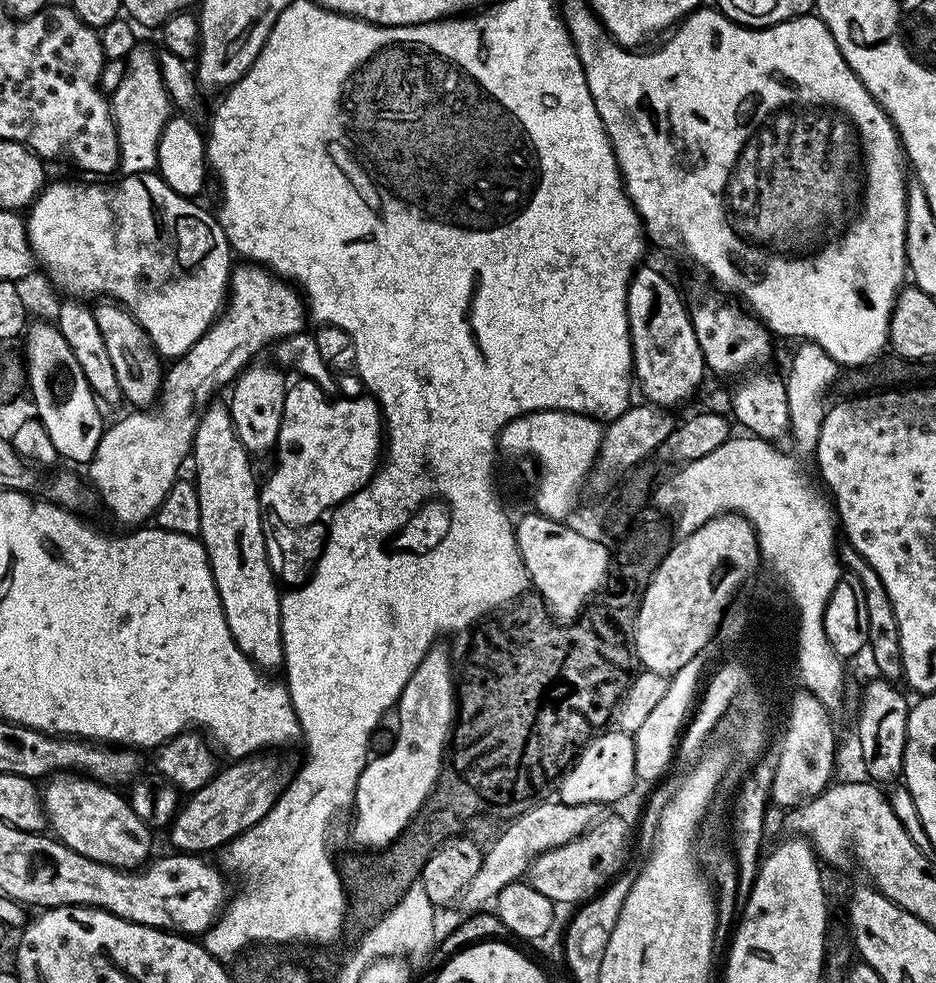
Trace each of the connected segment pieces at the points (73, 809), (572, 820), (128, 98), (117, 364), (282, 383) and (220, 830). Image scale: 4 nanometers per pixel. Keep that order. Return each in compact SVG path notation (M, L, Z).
M52 778L43 789L44 815L51 831L70 850L106 866L135 870L149 859L152 836L149 825L134 814L115 787L98 784L91 778Z
M537 802L527 812L515 817L512 824L482 855L482 866L478 874L466 886L462 904L468 910L480 910L491 905L499 892L511 883L519 881L527 873L531 864L546 851L554 850L572 839L578 839L602 816L601 805L598 804L544 804Z
M137 43L126 57L120 86L111 93L112 117L119 136L120 167L123 175L153 171L157 162L158 138L172 115L172 103L162 84L157 55Z
M100 302L94 311L98 328L106 342L107 353L110 354L114 374L117 375L118 386L121 387L123 399L137 409L144 410L157 403L162 391L165 369L160 369L162 357L146 334L146 330L135 320L127 308L115 302Z
M260 362L253 363L236 377L230 388L230 391L232 391L232 400L229 399L227 401L228 413L232 416L234 430L242 442L242 446L250 454L257 454L256 452L271 453L276 447L276 439L282 426L282 414L286 411L287 404L284 403L290 400L290 380L287 380L279 372L279 370L281 371L279 367L276 368L263 368Z
M257 754L246 756L243 760L229 763L229 768L221 767L206 786L202 786L197 792L191 793L183 801L179 812L172 818L170 831L172 831L172 844L180 854L209 854L215 850L223 849L225 844L248 828L253 828L259 820L271 810L276 800L284 791L290 776L289 773L280 772L280 764L272 754Z

